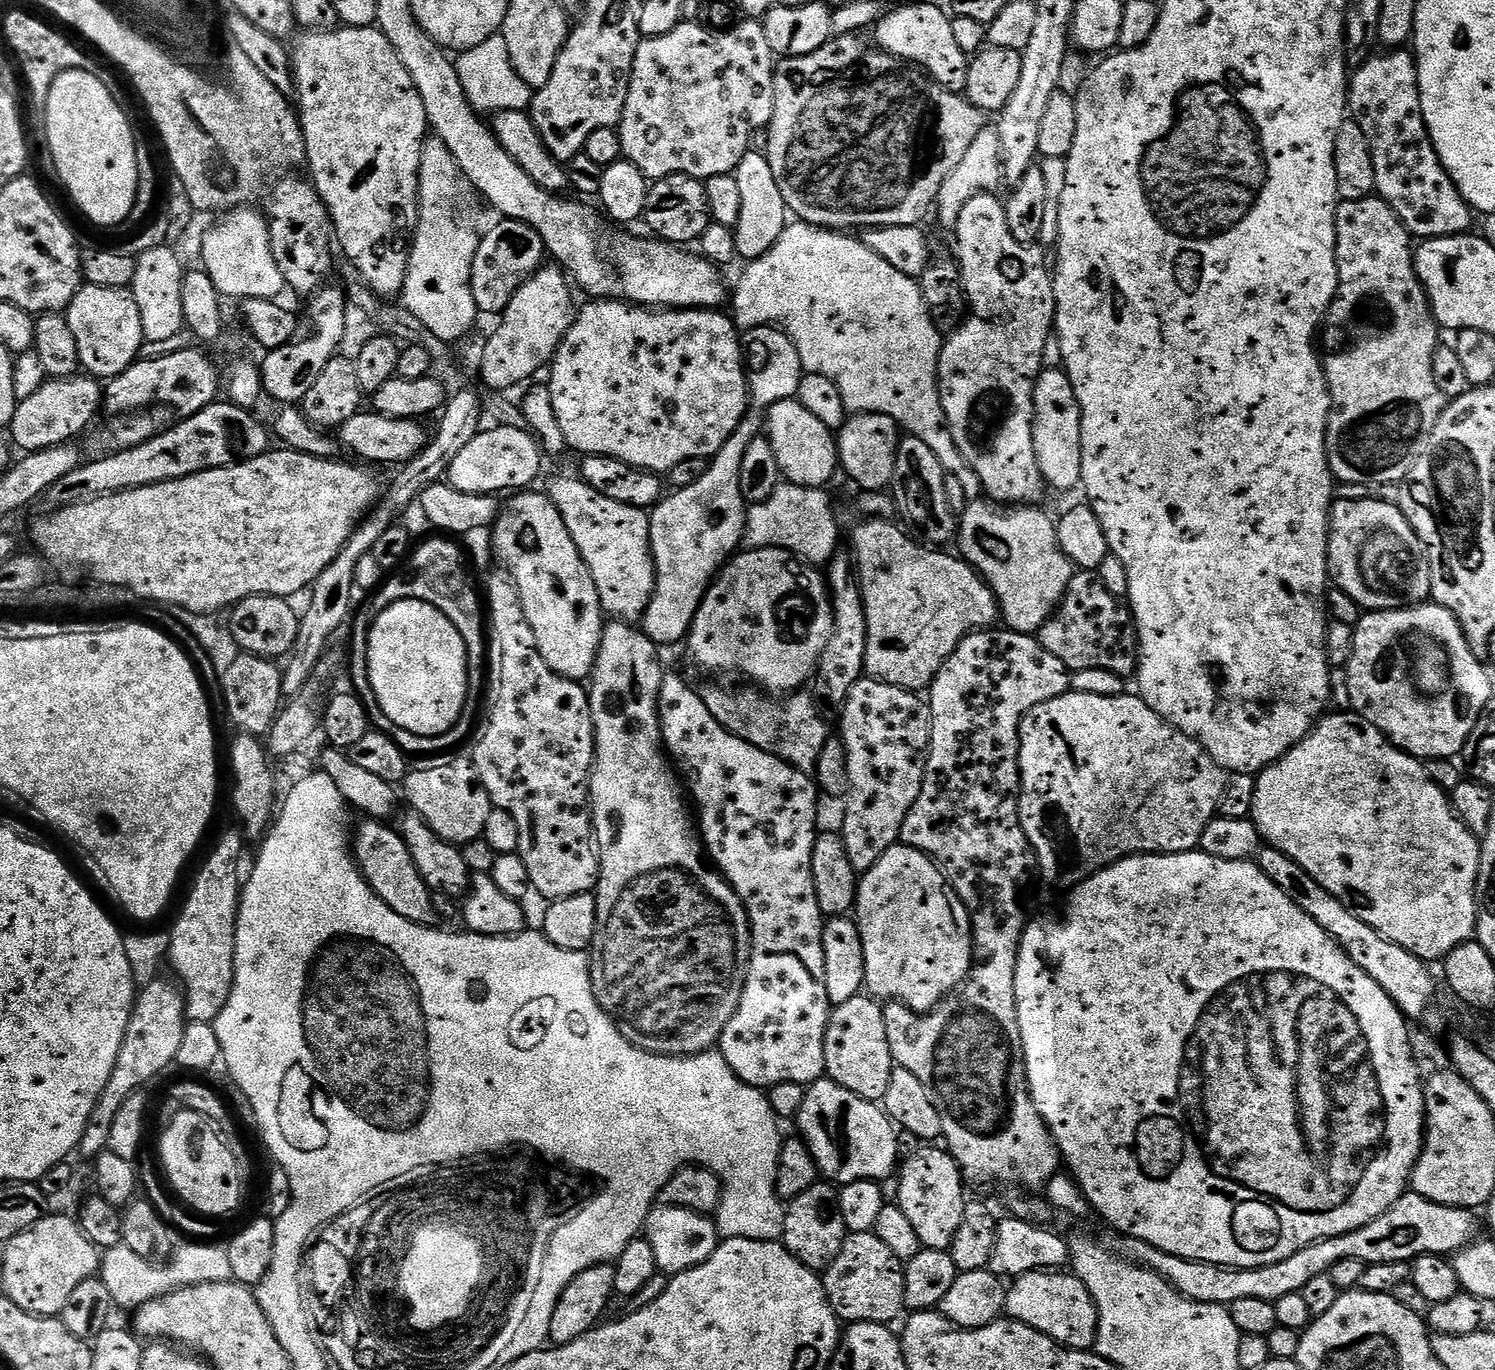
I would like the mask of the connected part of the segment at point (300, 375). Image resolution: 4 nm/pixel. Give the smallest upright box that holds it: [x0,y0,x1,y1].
[259,287,346,405]

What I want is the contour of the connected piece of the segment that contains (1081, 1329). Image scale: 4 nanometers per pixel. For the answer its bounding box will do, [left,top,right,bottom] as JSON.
[1004,1271,1098,1352]

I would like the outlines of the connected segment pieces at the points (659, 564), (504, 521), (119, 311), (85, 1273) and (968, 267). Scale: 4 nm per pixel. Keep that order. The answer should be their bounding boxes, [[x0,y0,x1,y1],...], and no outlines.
[[640,325,804,646],[490,490,606,682],[66,283,146,382],[2,1214,101,1317],[936,194,1056,506]]

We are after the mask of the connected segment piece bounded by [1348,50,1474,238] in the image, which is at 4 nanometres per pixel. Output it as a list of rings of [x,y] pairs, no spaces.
[[[1384,50],[1381,53],[1381,56],[1369,56],[1368,61],[1355,69],[1351,73],[1348,86],[1348,106],[1351,115],[1358,118],[1366,138],[1372,141],[1376,192],[1380,199],[1394,209],[1413,237],[1431,238],[1471,233],[1473,209],[1469,208],[1460,191],[1456,189],[1456,183],[1442,166],[1436,148],[1432,145],[1432,139],[1428,137],[1428,127],[1422,114],[1415,55],[1408,50]]]

